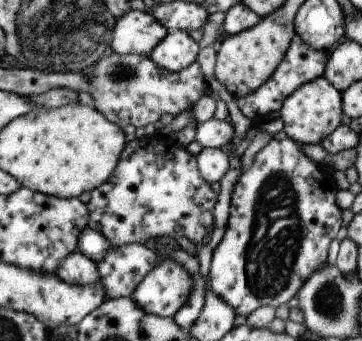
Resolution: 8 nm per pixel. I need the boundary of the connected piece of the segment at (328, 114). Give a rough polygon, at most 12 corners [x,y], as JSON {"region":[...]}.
{"region":[[323,76],[278,111],[296,144],[319,144],[342,122],[341,92]]}

